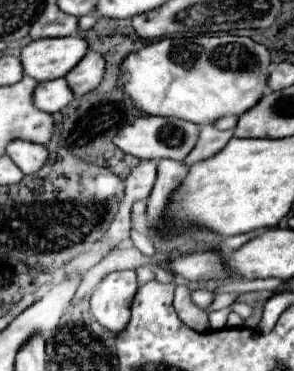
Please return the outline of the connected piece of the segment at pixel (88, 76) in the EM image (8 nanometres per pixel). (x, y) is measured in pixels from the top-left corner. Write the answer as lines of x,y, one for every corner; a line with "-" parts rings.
89,49
89,53
85,53
85,57
81,59
81,65
77,65
77,69
73,69
73,73
69,73
69,77
65,79
75,95
85,95
101,83
103,71
105,71
103,57

